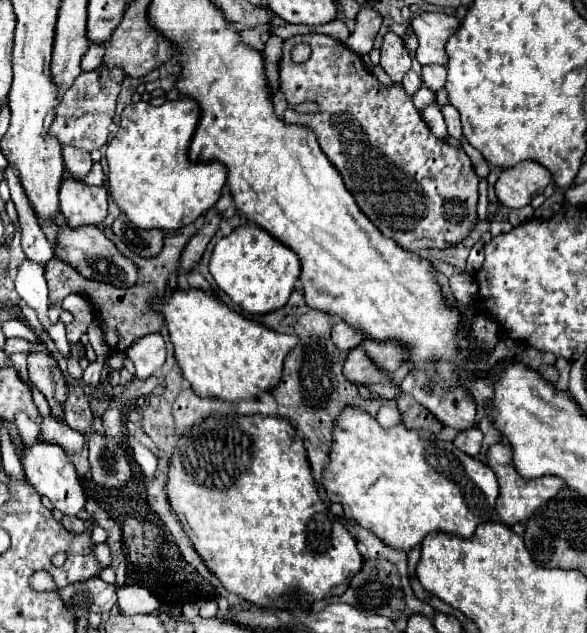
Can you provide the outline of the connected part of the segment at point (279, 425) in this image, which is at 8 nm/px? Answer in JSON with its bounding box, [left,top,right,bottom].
[166,414,362,608]

